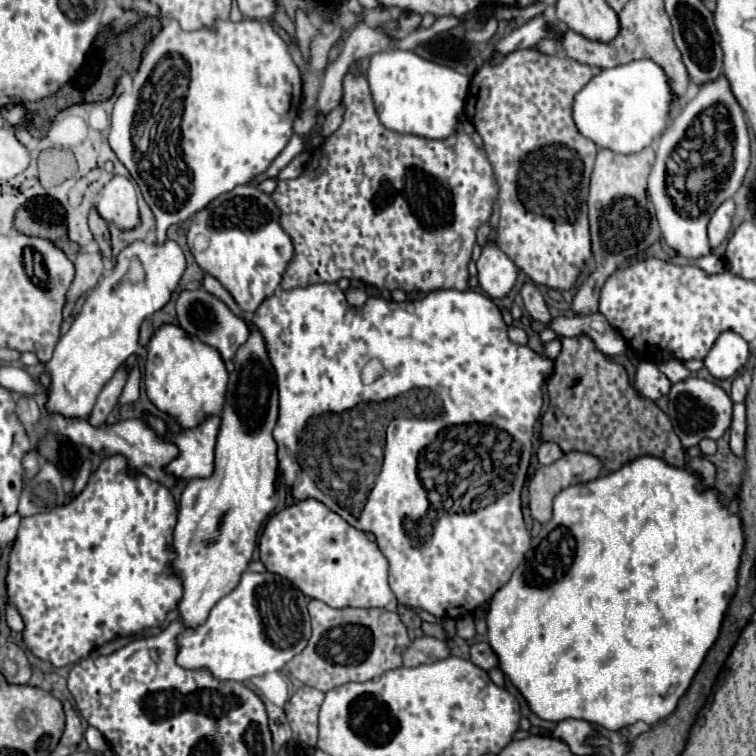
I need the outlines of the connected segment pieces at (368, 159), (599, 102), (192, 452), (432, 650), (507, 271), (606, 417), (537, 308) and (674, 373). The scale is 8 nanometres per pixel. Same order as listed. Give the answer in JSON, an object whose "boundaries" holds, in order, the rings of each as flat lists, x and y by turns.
{"boundaries":[[[349,73,343,81,345,87,345,95,343,95,343,103,345,103,345,117,341,127,325,139,325,143,319,149,319,163,315,167,315,163,307,163,303,173,297,179,291,181,279,181,277,189,271,193,273,201,277,203,279,211,281,211,281,227,289,233,289,237,293,239,295,245,295,257,289,263,281,287,283,289,295,289,295,287,309,287,309,285,317,285,317,283,337,283,341,277,347,279,359,279,363,283,369,283,373,287,379,289,403,289,405,293,411,291,423,291,423,293,431,293,431,291,441,291,441,289,457,289,457,291,469,291,469,271,467,265,471,261,471,251,473,245,477,243,475,233,479,229,479,225,487,223,491,217,491,209,493,209,493,201,497,199,497,183,493,177,493,169,487,161,487,155,483,149,479,149,473,139,465,133,465,131,457,131,455,135,447,137,447,139,423,139,417,135,403,135,403,133,395,133,387,127,383,127,383,123,379,123,377,111,375,111,375,103,371,99,371,89,369,83,365,79,365,75,353,77,353,73]],[[639,59,639,61,631,61,631,63,625,63,625,65,611,67,611,69,601,69,575,95,573,121,575,121,577,129,581,131,581,135,591,139,595,145,607,147,607,149,611,149,615,153,629,155,629,153,639,153,645,147,651,147,661,137,661,133,669,127,671,113,677,107,679,107,679,97,675,95,675,91,671,87,671,79,663,71,663,67,659,67,651,59]],[[143,413,141,417,153,431,159,439,167,441,167,443,173,443,177,449,179,449,179,455,165,465,165,471,169,475,173,475,175,479,179,481,189,481,189,479,205,479,207,475,211,475,213,467,215,467,215,439,219,435,219,423,221,423,221,417,219,415,211,415,207,417,201,425,193,427,193,429,181,429,179,433,173,433,169,431,167,423,161,419,161,417,155,417,153,413]],[[419,637,411,643,411,647,403,655,403,665,405,667,417,667,423,663,433,663,439,659,449,657,449,649,445,641,439,641,435,637]],[[485,245,477,261,477,269,479,283,491,299,507,297,517,283,517,267,499,247]],[[589,335,561,339,561,353,553,361,547,391,549,409,541,417,541,443,553,441,563,453,591,453,601,459,607,473,621,469,637,457,653,455,673,467,689,469,701,477,699,481,703,489,715,487,717,467,705,457,695,457,689,465,685,463,685,449,675,435,669,417,653,401,637,395,625,369,605,357]],[[525,283,523,289,521,289,521,297,523,297,523,303,525,303,525,309,529,311,529,315,535,319,535,321,541,321,541,323,549,323,551,321,551,315,549,315,549,309,539,293,539,289,533,285,533,283]],[[669,359,669,361,665,361,665,363,659,363,657,367,659,367,659,371,661,371,671,383,679,383,679,381,683,381,683,379,687,379,687,377,693,375,693,373,691,373,681,361,677,361,677,359]]]}

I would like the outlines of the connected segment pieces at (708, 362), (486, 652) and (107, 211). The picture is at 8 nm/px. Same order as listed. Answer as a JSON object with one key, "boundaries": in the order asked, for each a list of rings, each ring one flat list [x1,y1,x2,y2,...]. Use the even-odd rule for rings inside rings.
{"boundaries":[[[725,331,719,335,709,355,705,357,705,367,715,379,729,379,749,359,749,343,735,331]],[[485,641,471,645,471,661,473,661,477,667,485,669,485,671,497,667,497,655,495,655,493,649,489,647,489,643,485,643]],[[115,175,101,191,97,213,109,225,119,227,119,231,139,227,137,195,131,181,121,175]]]}

